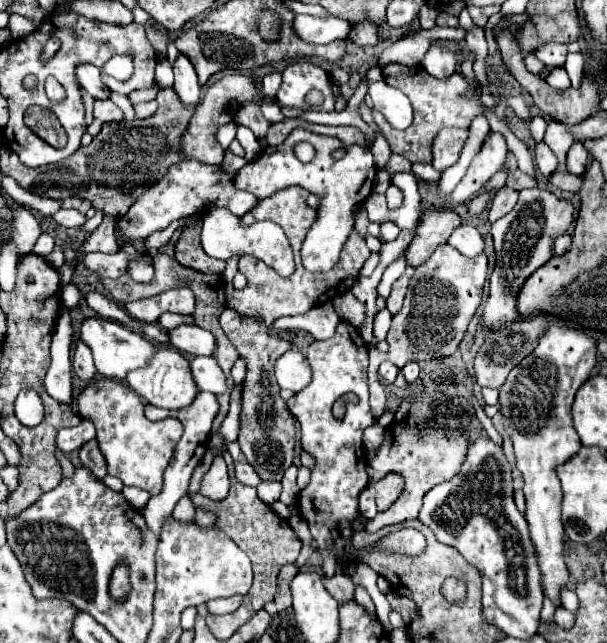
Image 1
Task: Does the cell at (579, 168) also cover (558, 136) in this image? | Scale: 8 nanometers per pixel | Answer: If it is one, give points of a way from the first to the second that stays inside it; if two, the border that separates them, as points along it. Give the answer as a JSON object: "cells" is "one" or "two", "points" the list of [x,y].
{"cells":"two","points":[[566,171],[567,155],[569,149],[572,147],[572,144],[575,141]]}

